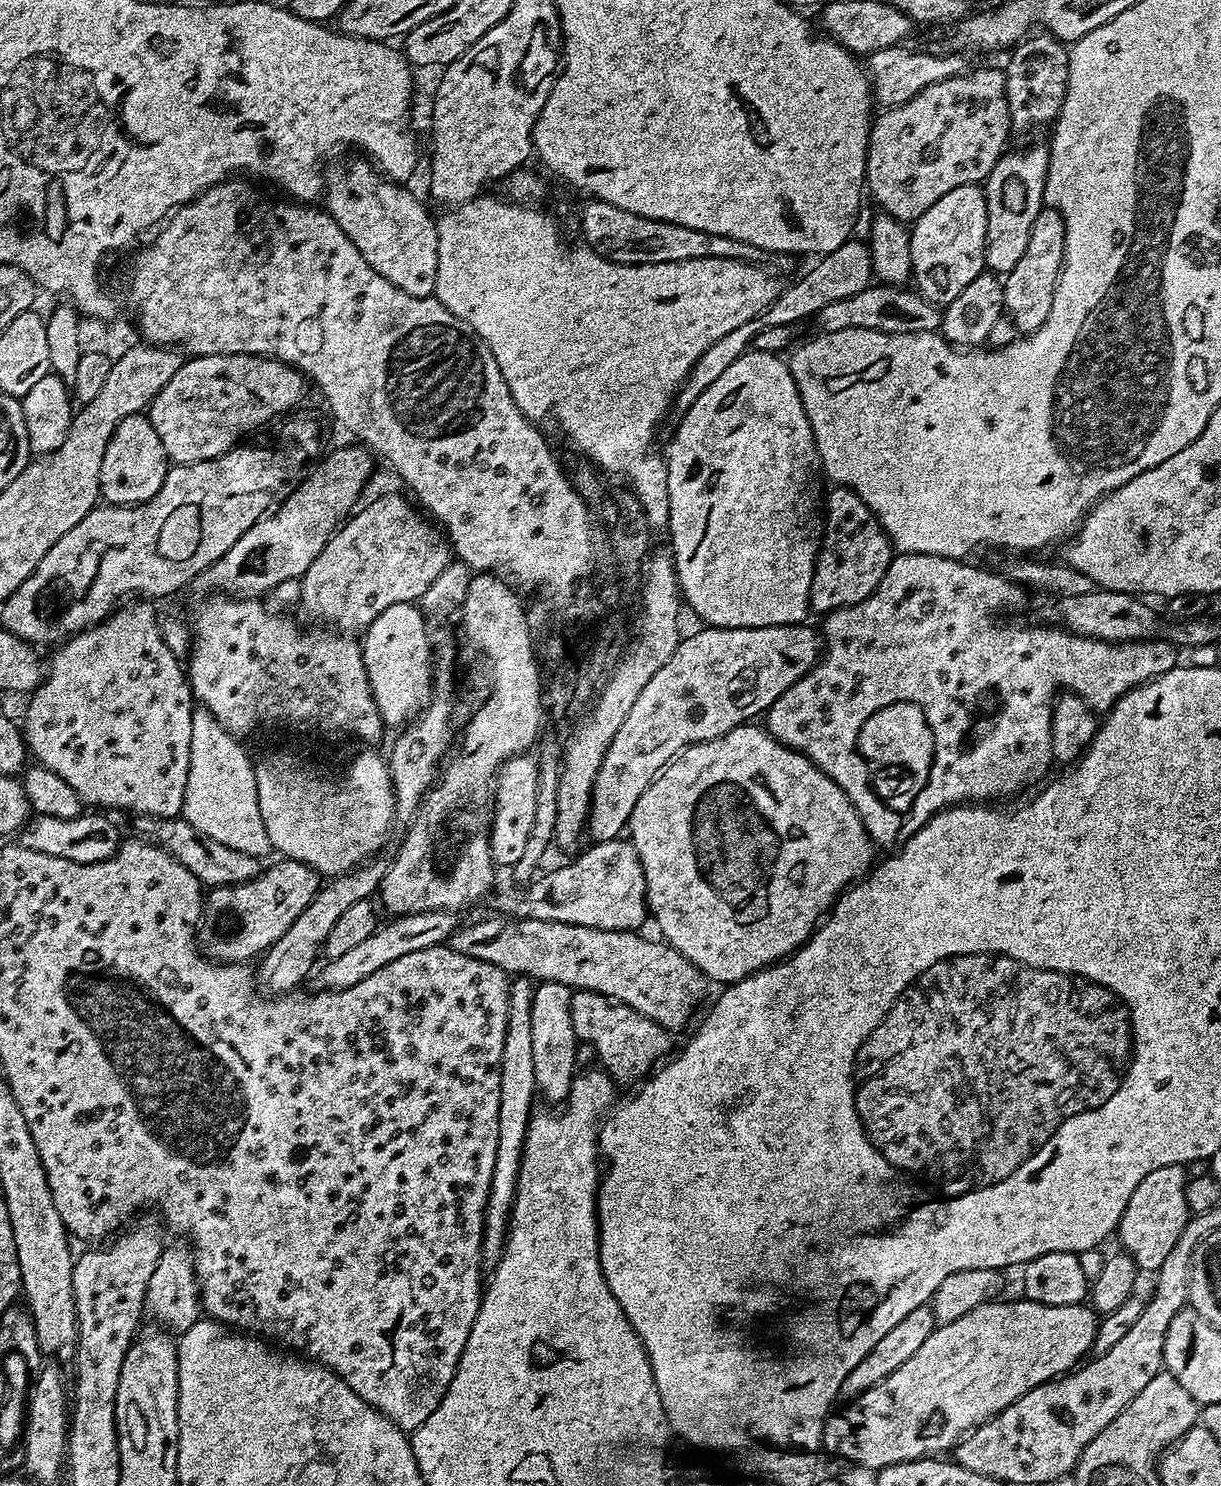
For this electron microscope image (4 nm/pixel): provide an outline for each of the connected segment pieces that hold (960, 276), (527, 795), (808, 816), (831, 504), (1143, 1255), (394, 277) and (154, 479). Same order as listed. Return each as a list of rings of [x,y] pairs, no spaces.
[[[967,184],[942,194],[926,214],[911,225],[910,262],[915,291],[931,304],[943,306],[954,302],[980,272],[985,271],[986,198],[980,184]]]
[[[521,754],[511,756],[496,773],[492,833],[488,837],[490,838],[492,863],[501,869],[511,869],[526,851],[526,838],[530,838],[530,826],[534,826],[534,797],[538,794],[539,769],[540,765],[535,755]]]
[[[752,722],[739,724],[737,728],[730,730],[726,734],[722,734],[718,738],[707,740],[701,744],[692,744],[689,748],[684,749],[684,751],[681,752],[671,764],[667,764],[663,772],[652,781],[652,785],[642,794],[642,798],[638,798],[638,802],[632,811],[632,816],[628,819],[626,829],[627,835],[630,837],[633,848],[637,851],[637,856],[641,862],[641,870],[644,872],[645,894],[647,896],[647,911],[650,913],[652,920],[653,918],[656,919],[656,924],[660,927],[661,932],[659,935],[663,937],[670,947],[681,952],[690,962],[694,962],[694,966],[700,968],[700,972],[703,976],[712,982],[717,980],[720,986],[736,984],[742,978],[752,976],[756,972],[761,972],[762,969],[791,956],[797,948],[803,948],[809,936],[816,931],[818,925],[821,923],[822,917],[831,909],[832,905],[836,903],[840,893],[853,882],[859,881],[874,864],[874,859],[872,860],[872,848],[874,849],[873,841],[870,839],[868,831],[864,828],[864,821],[861,820],[859,814],[856,813],[856,808],[850,802],[848,795],[846,795],[825,772],[814,767],[802,753],[796,752],[792,748],[787,748],[785,744],[779,744],[767,730],[763,727],[755,728],[756,726],[757,725]]]
[[[836,486],[831,490],[833,492],[826,496],[820,549],[816,555],[808,599],[811,611],[819,614],[854,606],[870,598],[878,582],[882,582],[894,555],[892,541],[884,533],[884,527],[875,514],[847,488]]]
[[[1179,1164],[1150,1170],[1150,1174],[1146,1174],[1146,1178],[1138,1182],[1134,1194],[1130,1194],[1126,1202],[1126,1210],[1118,1225],[1119,1247],[1127,1252],[1141,1273],[1154,1274],[1160,1269],[1174,1242],[1178,1242],[1178,1234],[1182,1234],[1189,1222],[1186,1186],[1190,1176],[1184,1172],[1187,1171]]]
[[[367,159],[348,160],[345,164],[336,164],[324,172],[324,190],[322,193],[323,207],[328,215],[342,226],[346,238],[358,246],[362,258],[386,278],[398,290],[410,294],[414,298],[432,296],[436,290],[436,275],[438,274],[438,230],[437,221],[428,217],[424,204],[403,183],[389,180],[381,174],[376,165]]]
[[[130,415],[115,428],[102,458],[102,474],[99,478],[101,497],[108,504],[143,504],[161,489],[169,467],[165,447],[147,415]]]

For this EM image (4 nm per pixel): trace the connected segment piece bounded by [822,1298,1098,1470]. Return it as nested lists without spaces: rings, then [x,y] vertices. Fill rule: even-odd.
[[[1027,1298],[1004,1299],[980,1304],[956,1322],[935,1328],[930,1338],[918,1346],[914,1358],[902,1362],[894,1374],[882,1378],[873,1388],[845,1403],[841,1412],[833,1411],[824,1421],[823,1451],[837,1452],[842,1459],[871,1470],[951,1453],[972,1429],[1006,1410],[1006,1406],[1039,1384],[1071,1373],[1091,1353],[1098,1313],[1087,1303],[1046,1306]]]

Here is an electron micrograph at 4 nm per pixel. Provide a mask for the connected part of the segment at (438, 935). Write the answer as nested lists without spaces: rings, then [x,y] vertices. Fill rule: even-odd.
[[[422,911],[412,915],[393,917],[387,921],[388,924],[383,923],[377,927],[369,938],[342,954],[341,957],[332,960],[322,958],[316,961],[309,972],[311,987],[317,991],[349,989],[350,986],[357,985],[362,978],[369,977],[382,966],[389,965],[390,962],[402,958],[405,954],[439,947],[451,939],[452,933],[459,927],[460,922],[456,918],[455,913],[448,911]]]

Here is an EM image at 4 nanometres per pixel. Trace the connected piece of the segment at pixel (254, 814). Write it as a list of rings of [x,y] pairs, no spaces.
[[[203,710],[193,711],[190,726],[190,770],[186,782],[183,819],[194,826],[206,838],[264,858],[270,852],[266,826],[262,826],[262,814],[258,806],[258,786],[253,757],[244,753],[239,739],[227,732],[215,718]]]

